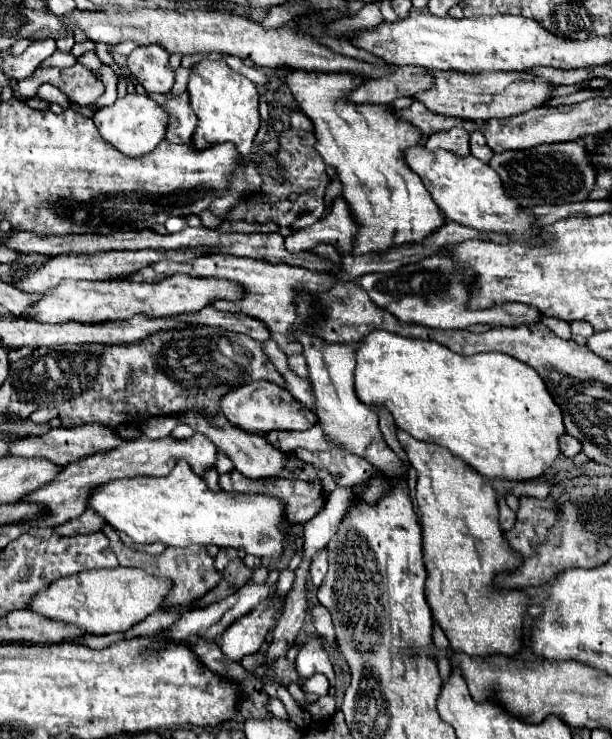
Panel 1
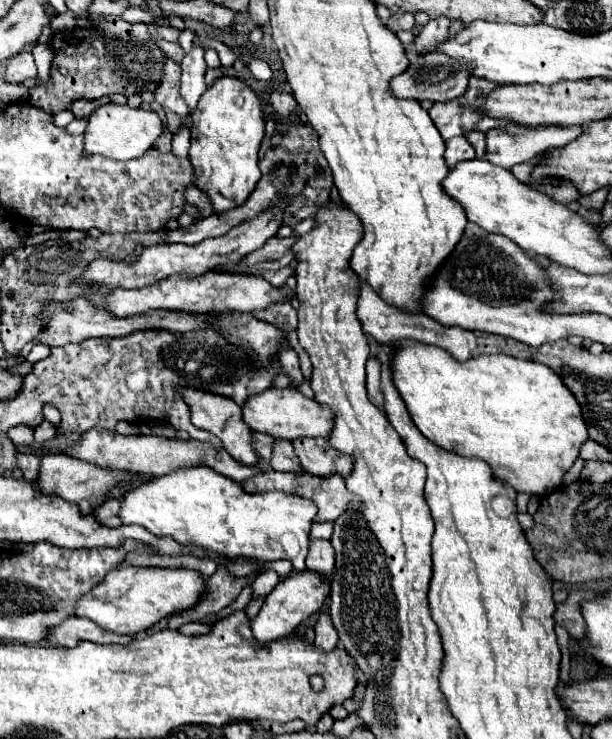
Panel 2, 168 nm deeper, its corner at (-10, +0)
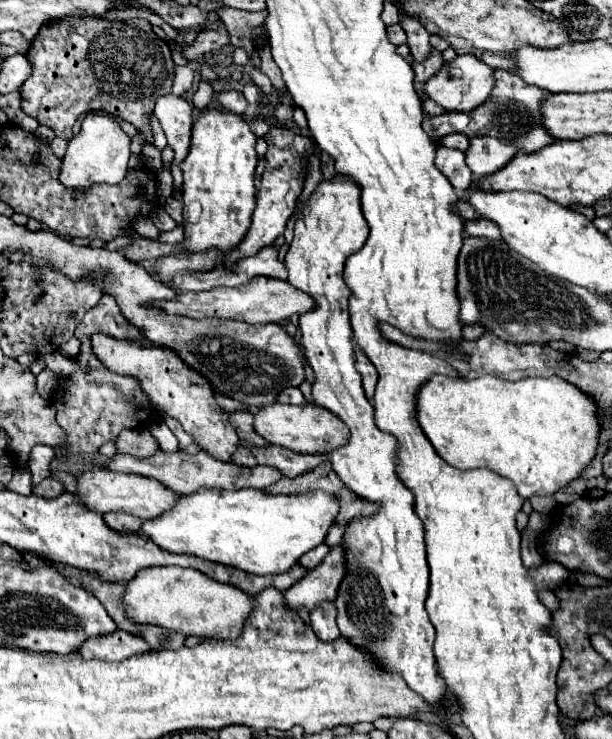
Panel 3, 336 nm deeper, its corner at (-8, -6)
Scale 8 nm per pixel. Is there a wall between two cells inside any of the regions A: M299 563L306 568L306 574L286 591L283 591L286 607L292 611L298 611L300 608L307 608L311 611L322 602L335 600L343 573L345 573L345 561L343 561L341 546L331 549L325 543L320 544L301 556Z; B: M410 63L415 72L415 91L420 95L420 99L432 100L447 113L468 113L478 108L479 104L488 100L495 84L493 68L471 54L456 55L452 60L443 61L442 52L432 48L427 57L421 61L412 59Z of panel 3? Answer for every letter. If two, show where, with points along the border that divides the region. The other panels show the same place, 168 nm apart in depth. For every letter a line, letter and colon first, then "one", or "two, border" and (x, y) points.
A: two, border (330, 548), (318, 565), (306, 571)
B: two, border (443, 61), (437, 71), (422, 83), (421, 93), (425, 98)

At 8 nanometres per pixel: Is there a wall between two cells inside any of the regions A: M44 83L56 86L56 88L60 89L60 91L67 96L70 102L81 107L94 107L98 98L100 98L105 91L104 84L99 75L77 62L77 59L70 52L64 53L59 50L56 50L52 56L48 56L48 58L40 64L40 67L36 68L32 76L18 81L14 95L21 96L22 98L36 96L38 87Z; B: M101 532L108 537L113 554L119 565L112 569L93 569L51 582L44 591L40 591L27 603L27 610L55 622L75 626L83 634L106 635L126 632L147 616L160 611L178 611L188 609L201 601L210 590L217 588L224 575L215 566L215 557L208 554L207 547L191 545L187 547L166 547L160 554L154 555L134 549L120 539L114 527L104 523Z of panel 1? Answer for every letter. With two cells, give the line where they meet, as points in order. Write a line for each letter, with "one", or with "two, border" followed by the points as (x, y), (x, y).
A: two, border (76, 62), (67, 67), (50, 65), (39, 67)
B: two, border (118, 565), (138, 567), (152, 575), (161, 576), (170, 583), (170, 588), (158, 609)

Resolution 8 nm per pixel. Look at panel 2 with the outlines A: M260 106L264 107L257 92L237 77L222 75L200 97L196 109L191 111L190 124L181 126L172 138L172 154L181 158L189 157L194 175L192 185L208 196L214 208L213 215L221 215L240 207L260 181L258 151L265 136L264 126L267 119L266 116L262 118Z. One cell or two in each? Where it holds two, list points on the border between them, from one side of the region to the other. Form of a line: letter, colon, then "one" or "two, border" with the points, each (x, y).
A: two, border (190, 124), (189, 140), (188, 156)

